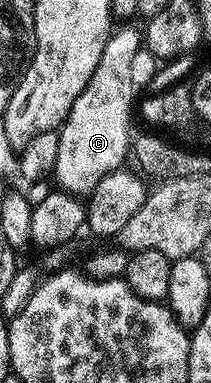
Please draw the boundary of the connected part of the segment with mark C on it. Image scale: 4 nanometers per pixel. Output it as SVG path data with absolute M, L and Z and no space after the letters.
M139 29L119 30L109 34L106 48L102 48L102 60L98 60L98 68L94 68L94 76L90 76L90 84L86 84L82 96L74 100L74 108L70 108L68 118L58 131L60 139L54 178L60 181L59 189L69 194L87 195L96 187L98 180L102 180L102 176L121 169L130 154L128 121L131 120L132 114L134 118L134 102L132 106L134 87L130 80L130 60L134 60L134 52L142 49L142 34Z

